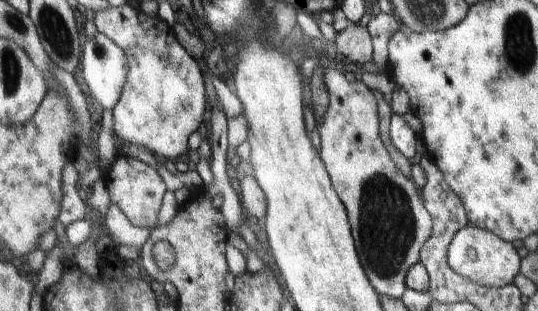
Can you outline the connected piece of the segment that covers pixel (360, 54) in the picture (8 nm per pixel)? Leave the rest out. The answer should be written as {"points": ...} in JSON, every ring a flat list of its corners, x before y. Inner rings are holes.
{"points":[[349,22,335,37,335,46,341,56,348,58,354,65,371,62,374,48,369,31,359,23]]}

